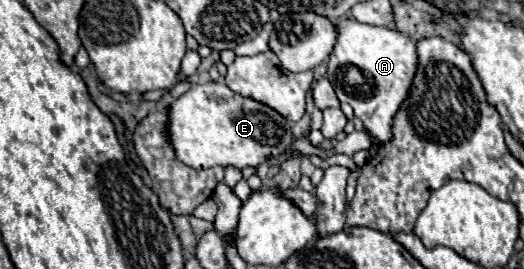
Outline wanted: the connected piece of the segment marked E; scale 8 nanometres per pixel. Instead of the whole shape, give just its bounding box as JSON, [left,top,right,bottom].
[168,82,294,168]

